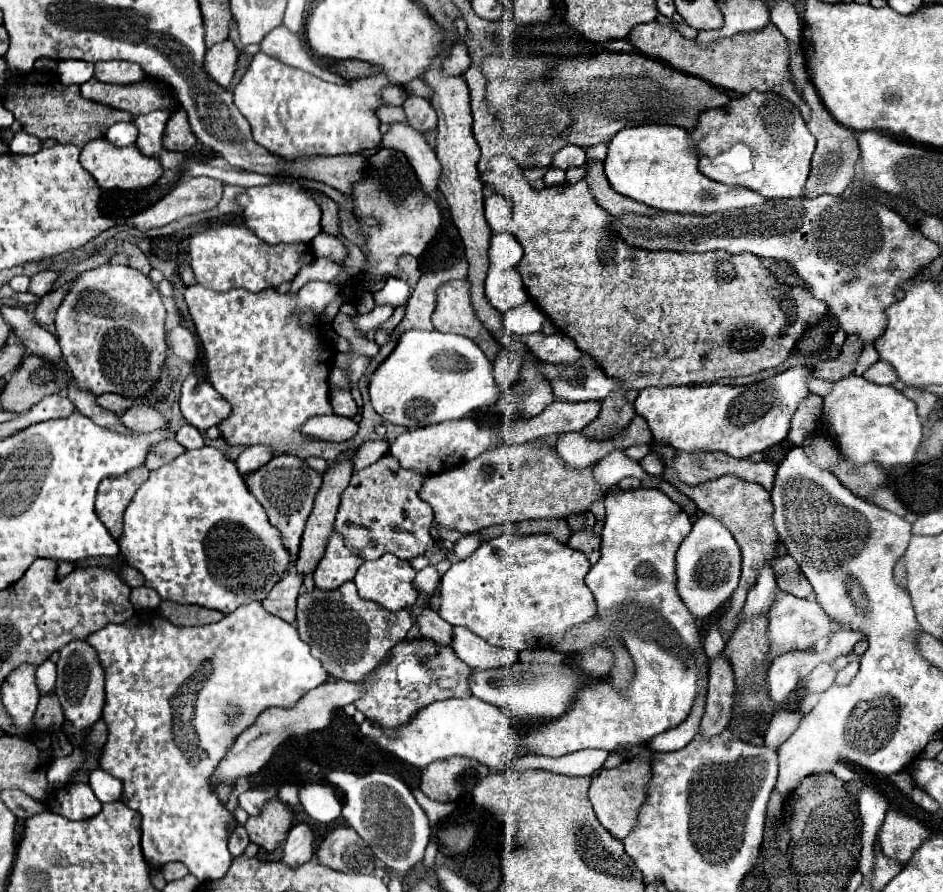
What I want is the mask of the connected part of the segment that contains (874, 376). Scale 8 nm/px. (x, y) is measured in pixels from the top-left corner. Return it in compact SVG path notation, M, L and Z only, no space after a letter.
M878 360L868 370L865 371L863 377L868 382L874 382L874 384L894 384L898 378L892 370L892 366L888 366L886 362Z

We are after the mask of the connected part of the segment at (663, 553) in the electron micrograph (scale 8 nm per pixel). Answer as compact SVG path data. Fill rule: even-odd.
M618 490L606 494L606 518L600 544L600 560L586 574L586 586L594 592L598 622L602 628L626 628L626 646L636 664L636 678L632 688L626 694L620 694L612 688L611 681L589 681L586 688L578 690L570 710L556 718L554 722L534 724L528 730L512 728L508 716L500 708L484 704L474 696L458 700L432 702L428 708L420 710L406 728L398 732L384 732L370 720L364 720L360 732L372 742L380 744L384 750L394 752L398 758L410 762L412 766L426 768L432 762L448 760L454 756L466 756L478 760L490 770L506 770L508 764L524 754L542 754L542 756L564 756L584 748L602 748L612 752L620 744L648 744L650 738L662 734L670 728L676 728L686 720L698 694L698 666L694 652L702 642L702 636L696 628L696 618L688 612L680 596L676 594L676 574L674 574L674 554L680 542L688 536L692 522L688 514L674 504L662 490Z

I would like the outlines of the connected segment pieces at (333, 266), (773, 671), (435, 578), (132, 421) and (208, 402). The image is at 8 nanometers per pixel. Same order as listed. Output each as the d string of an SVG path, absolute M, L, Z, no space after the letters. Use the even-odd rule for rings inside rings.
M316 256L310 264L304 264L298 272L298 276L294 278L292 282L292 288L290 292L296 292L300 290L304 284L312 282L312 280L334 280L338 274L342 272L342 266L332 262L330 258L324 258L324 256Z
M788 652L788 654L776 656L768 670L770 698L776 704L782 704L784 700L788 700L798 680L804 678L816 664L818 664L818 658L814 652Z
M428 564L426 568L422 568L422 570L416 572L414 588L418 590L420 596L432 598L436 594L436 588L440 586L440 580L442 580L442 574L432 564Z
M132 406L120 414L120 422L134 432L150 432L168 426L168 420L162 418L152 406Z
M190 374L182 384L180 410L188 424L198 430L216 426L230 412L228 402L222 400L222 396L212 386L208 386L208 382L198 382L194 374Z

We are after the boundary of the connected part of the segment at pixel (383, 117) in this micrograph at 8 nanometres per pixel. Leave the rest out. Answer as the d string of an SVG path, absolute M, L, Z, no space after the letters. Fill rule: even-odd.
M380 106L376 110L376 116L384 124L390 124L390 122L406 122L404 120L404 110L402 108L396 108L396 106Z

